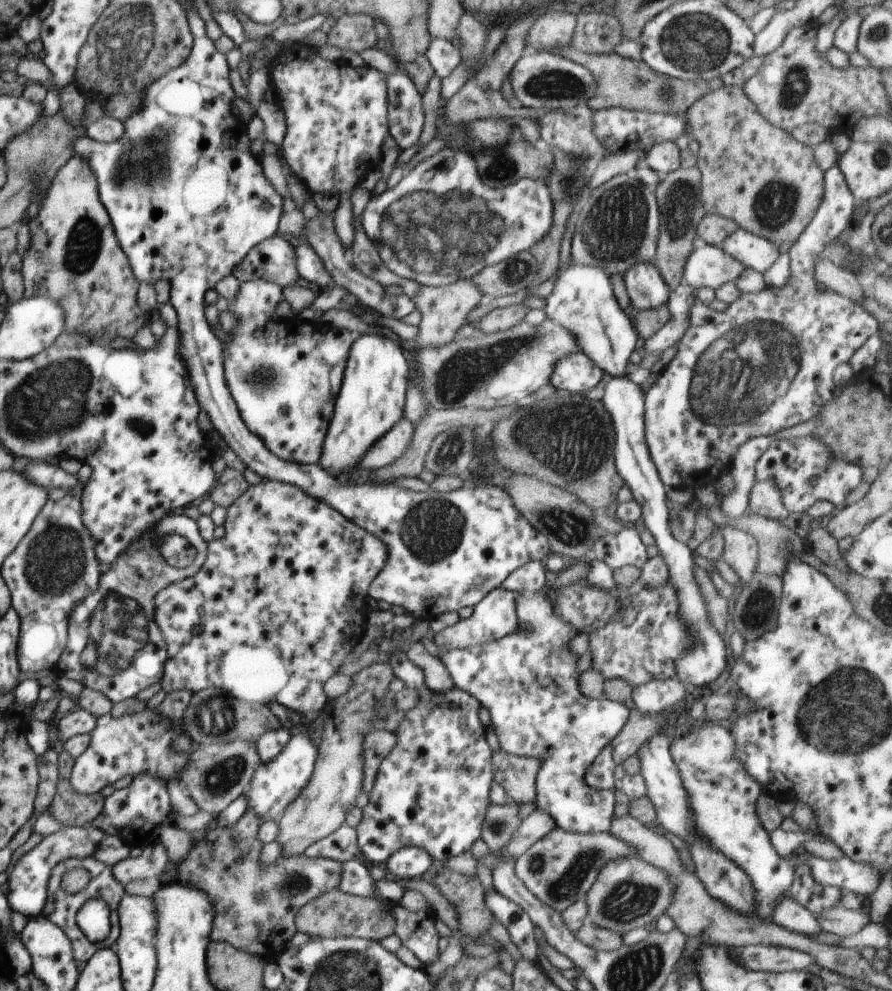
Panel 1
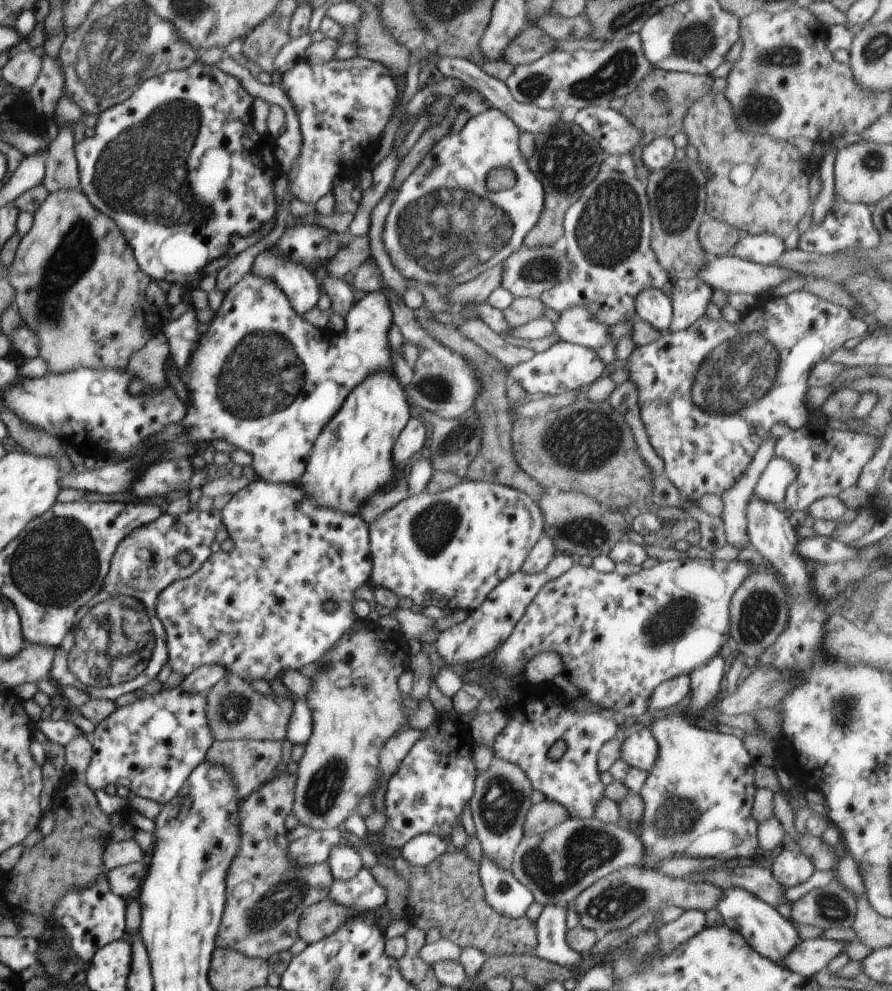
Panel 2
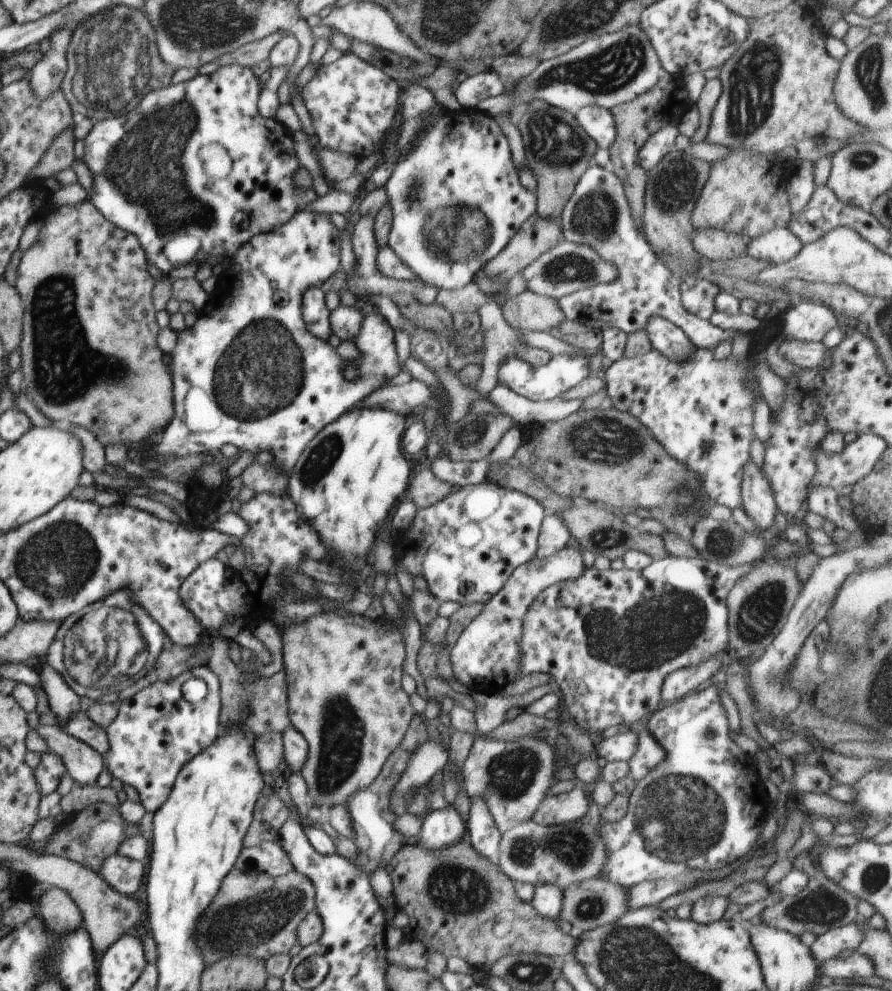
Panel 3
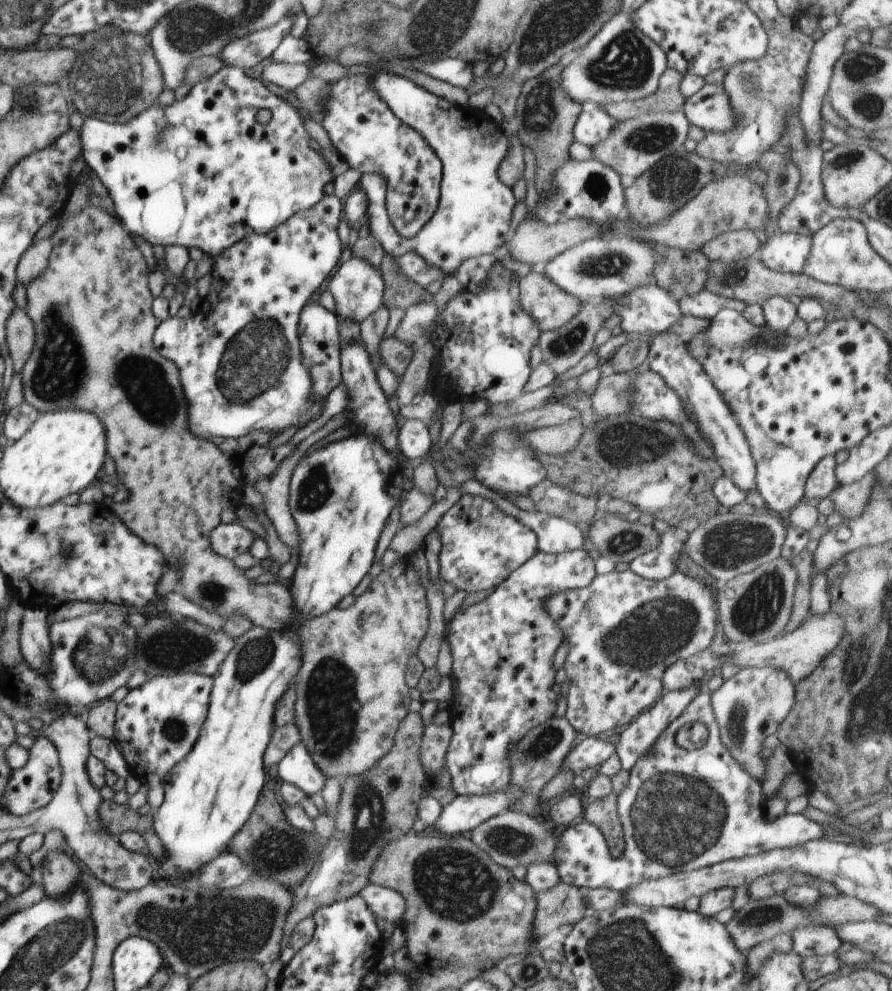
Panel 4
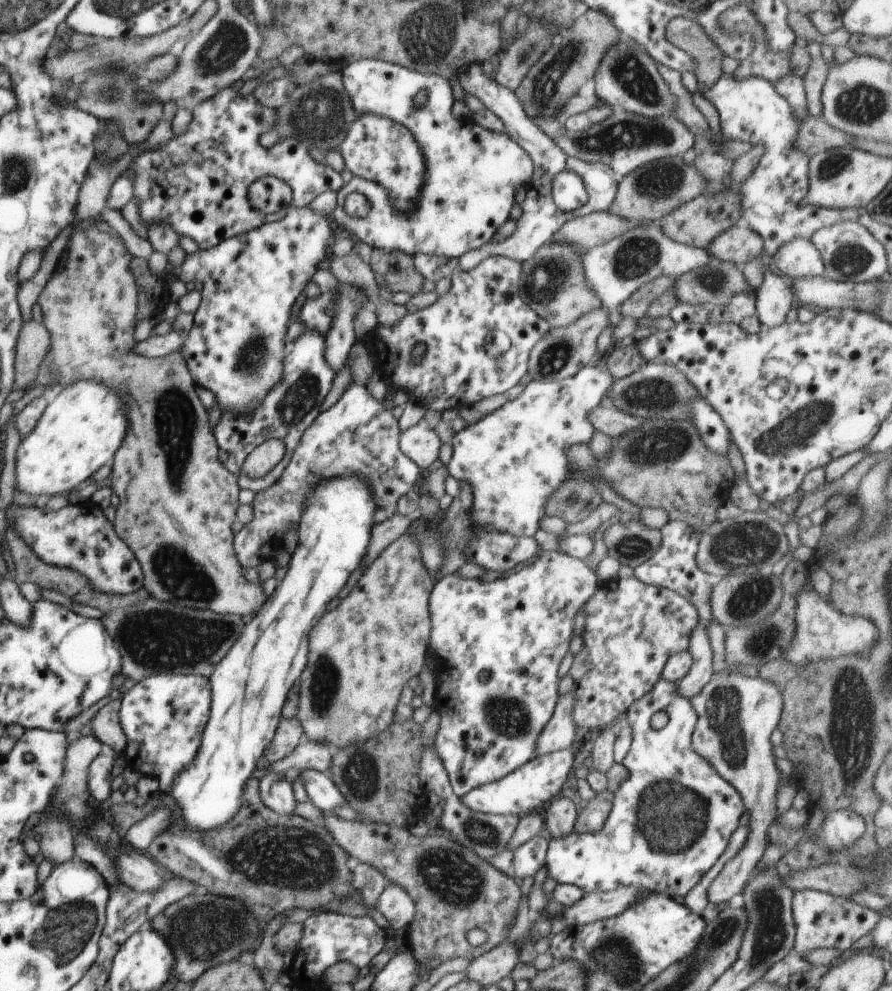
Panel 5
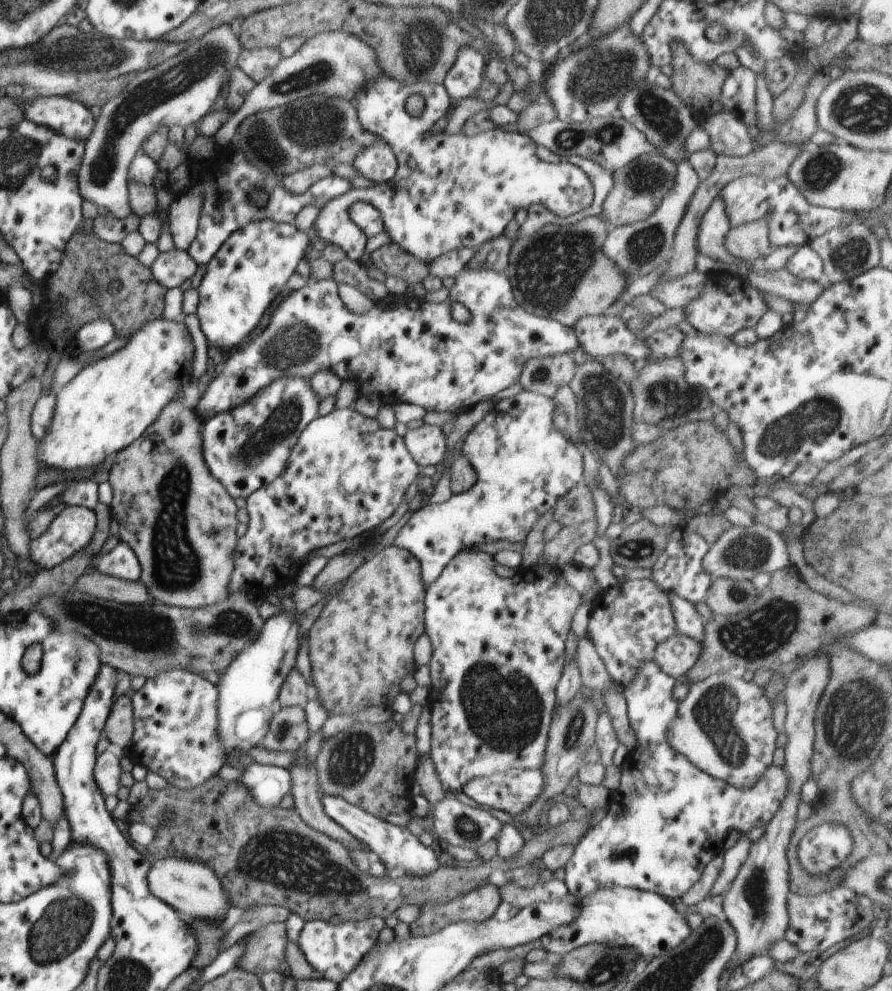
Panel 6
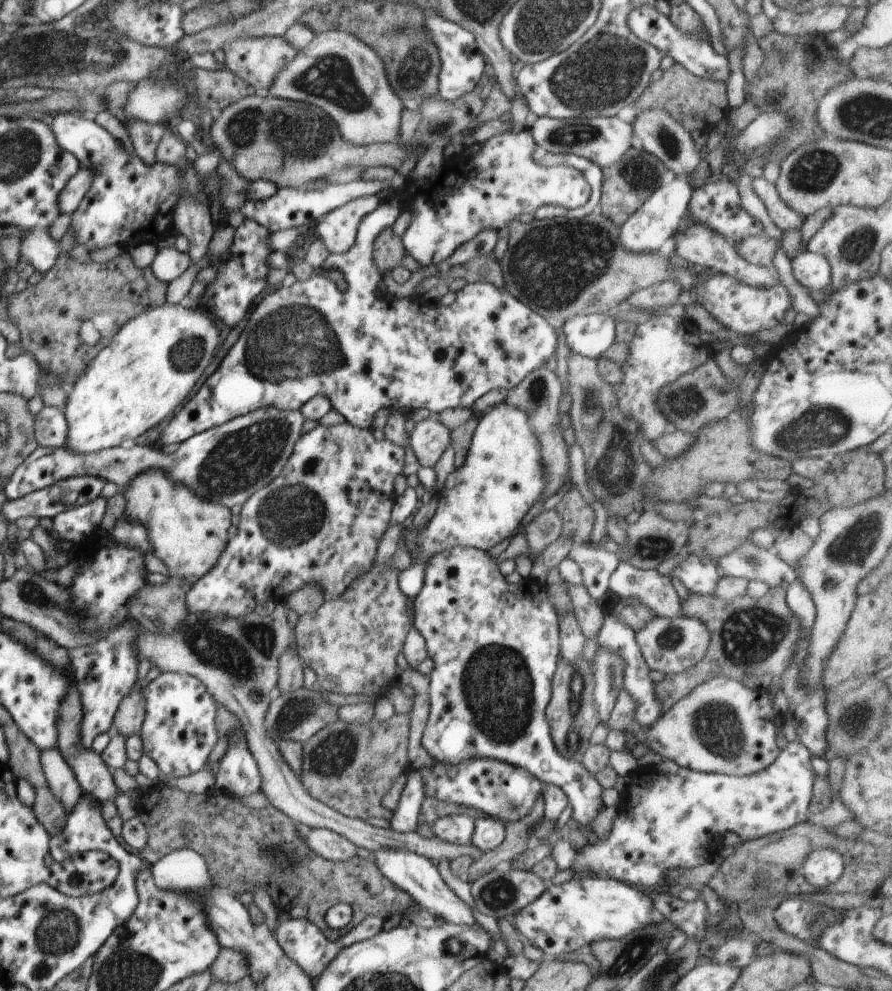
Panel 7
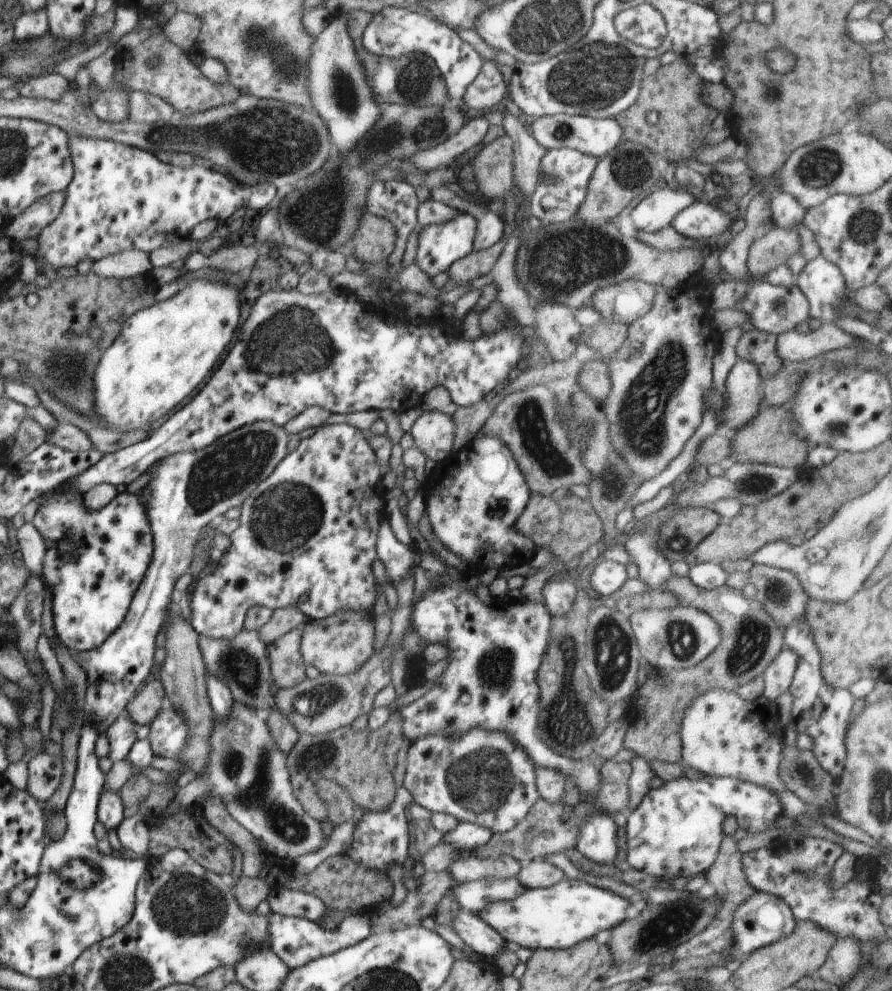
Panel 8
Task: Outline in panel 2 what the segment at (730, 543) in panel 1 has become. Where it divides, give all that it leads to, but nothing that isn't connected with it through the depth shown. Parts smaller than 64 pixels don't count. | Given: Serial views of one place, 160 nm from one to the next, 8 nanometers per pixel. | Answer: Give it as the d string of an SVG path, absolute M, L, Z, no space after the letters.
M766 435L762 444L754 451L752 462L748 464L748 468L740 476L737 484L721 497L723 501L721 520L725 527L727 543L731 545L750 547L745 511L762 472L774 457L776 442L776 438Z

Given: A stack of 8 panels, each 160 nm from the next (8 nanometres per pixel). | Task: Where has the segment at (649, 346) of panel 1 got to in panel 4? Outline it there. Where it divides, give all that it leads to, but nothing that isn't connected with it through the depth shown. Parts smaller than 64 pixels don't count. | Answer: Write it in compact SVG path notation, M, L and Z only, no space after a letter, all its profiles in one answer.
M702 290L698 294L688 296L683 294L679 299L680 309L686 316L714 319L722 308L732 308L737 312L744 312L745 303L714 294L710 290Z

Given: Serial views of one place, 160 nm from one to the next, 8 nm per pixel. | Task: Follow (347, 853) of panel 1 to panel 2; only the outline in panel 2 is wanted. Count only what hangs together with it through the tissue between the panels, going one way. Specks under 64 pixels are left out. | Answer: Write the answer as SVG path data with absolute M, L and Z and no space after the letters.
M341 829L310 831L305 838L288 842L288 856L297 864L310 865L324 863L330 858L334 846L352 846L356 841Z

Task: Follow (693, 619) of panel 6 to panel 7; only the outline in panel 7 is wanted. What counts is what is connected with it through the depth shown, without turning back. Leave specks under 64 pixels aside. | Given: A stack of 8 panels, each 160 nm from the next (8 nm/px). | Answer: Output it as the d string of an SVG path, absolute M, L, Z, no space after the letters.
M621 562L610 577L609 590L614 596L645 602L656 616L684 617L681 599L670 576L660 574L657 569L640 570L630 563Z

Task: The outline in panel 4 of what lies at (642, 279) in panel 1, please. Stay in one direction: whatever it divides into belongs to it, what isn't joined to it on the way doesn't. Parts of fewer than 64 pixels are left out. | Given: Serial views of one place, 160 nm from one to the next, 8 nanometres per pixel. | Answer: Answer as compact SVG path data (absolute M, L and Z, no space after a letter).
M671 332L658 334L650 344L647 363L649 368L653 372L658 372L670 389L680 396L682 404L686 406L686 416L690 420L690 425L694 424L692 429L698 430L698 434L710 444L710 448L714 450L716 463L722 468L723 475L746 494L758 490L756 462L752 458L752 452L743 431L712 384L712 380L706 375L706 370L700 364L700 360L692 358L685 336Z

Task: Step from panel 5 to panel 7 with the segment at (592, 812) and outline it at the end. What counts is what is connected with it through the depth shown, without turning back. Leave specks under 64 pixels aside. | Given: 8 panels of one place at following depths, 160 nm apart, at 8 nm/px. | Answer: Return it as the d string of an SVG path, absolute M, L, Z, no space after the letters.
M156 785L147 793L140 793L136 800L135 810L137 816L144 822L148 834L147 845L138 856L150 866L176 849L191 848L203 856L212 882L220 890L234 894L245 891L252 893L257 884L268 892L278 909L288 910L294 905L314 908L320 918L316 926L320 926L319 929L324 936L334 934L334 930L328 930L328 927L333 929L345 927L353 919L353 910L358 910L358 908L362 908L364 912L371 915L374 910L383 920L387 920L390 915L403 914L410 904L417 904L409 894L394 886L392 882L388 882L375 861L368 862L367 859L354 857L352 862L328 862L324 857L312 852L299 834L300 824L270 804L260 810L252 810L234 802L222 790L216 788L207 793L195 795L180 790L178 787Z

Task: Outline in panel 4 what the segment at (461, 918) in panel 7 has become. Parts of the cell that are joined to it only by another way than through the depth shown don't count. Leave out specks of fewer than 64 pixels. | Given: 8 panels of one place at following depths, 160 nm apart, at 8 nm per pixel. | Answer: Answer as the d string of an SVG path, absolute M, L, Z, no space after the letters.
M302 740L296 742L278 766L282 781L300 788L308 796L320 794L325 787L326 776L314 765Z

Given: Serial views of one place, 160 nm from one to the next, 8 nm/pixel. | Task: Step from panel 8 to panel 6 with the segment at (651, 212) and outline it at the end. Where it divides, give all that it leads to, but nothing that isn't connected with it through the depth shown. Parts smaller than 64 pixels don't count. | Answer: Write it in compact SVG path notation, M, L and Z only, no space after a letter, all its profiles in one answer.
M688 159L682 160L677 164L676 178L674 178L674 188L664 196L660 206L642 220L633 224L610 227L606 240L602 244L602 252L608 260L612 260L620 274L628 280L629 283L637 281L650 274L654 270L660 270L667 266L667 263L673 259L673 247L676 228L680 225L686 206L692 200L696 188L698 188L699 178Z

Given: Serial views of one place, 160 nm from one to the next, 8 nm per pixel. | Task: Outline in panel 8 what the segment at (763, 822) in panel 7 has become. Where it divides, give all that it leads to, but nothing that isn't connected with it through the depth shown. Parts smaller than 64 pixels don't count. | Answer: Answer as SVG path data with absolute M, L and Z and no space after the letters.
M682 777L673 782L665 782L660 789L650 789L635 810L627 813L626 826L627 858L625 865L640 870L652 876L680 874L694 876L716 860L719 846L723 839L722 823L726 816L734 816L739 826L747 832L764 832L773 827L776 818L785 816L783 808L777 799L778 792L769 791L764 787L753 785L730 777L713 777L707 780L690 780Z

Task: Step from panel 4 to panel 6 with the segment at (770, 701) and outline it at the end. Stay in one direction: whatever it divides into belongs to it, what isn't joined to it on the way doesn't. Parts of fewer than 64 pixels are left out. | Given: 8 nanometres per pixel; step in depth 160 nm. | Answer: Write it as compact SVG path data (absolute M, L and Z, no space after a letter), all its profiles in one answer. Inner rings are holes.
M735 673L711 675L690 686L686 698L678 704L678 716L670 722L666 740L670 740L670 746L676 752L686 756L689 762L713 778L734 788L750 788L760 782L764 772L770 768L777 748L777 730L771 705L765 690L753 681L746 682ZM732 836L727 846L727 852L724 854L720 874L718 874L716 882L714 882L712 888L710 888L709 898L724 896L732 882L736 879L736 876L738 876L740 868L742 868L746 860L748 860L752 843L753 842L745 836Z

